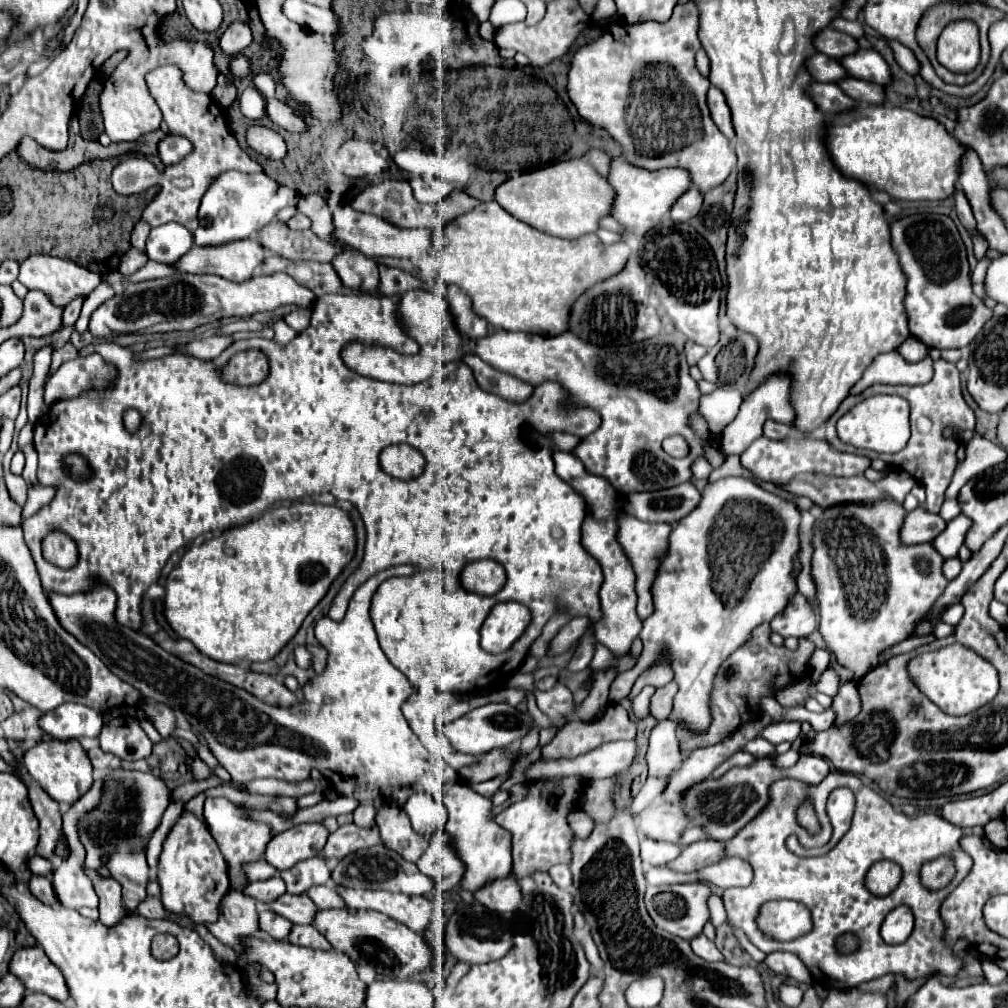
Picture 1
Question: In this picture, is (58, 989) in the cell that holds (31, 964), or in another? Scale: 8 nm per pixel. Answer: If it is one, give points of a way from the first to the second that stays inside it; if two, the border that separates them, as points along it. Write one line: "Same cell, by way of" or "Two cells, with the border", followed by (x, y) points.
Same cell, by way of (34, 971), (58, 981)

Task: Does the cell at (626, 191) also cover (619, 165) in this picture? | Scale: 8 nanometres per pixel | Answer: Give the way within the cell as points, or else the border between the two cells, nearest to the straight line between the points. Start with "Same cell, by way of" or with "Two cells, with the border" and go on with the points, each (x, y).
Same cell, by way of (619, 178)

